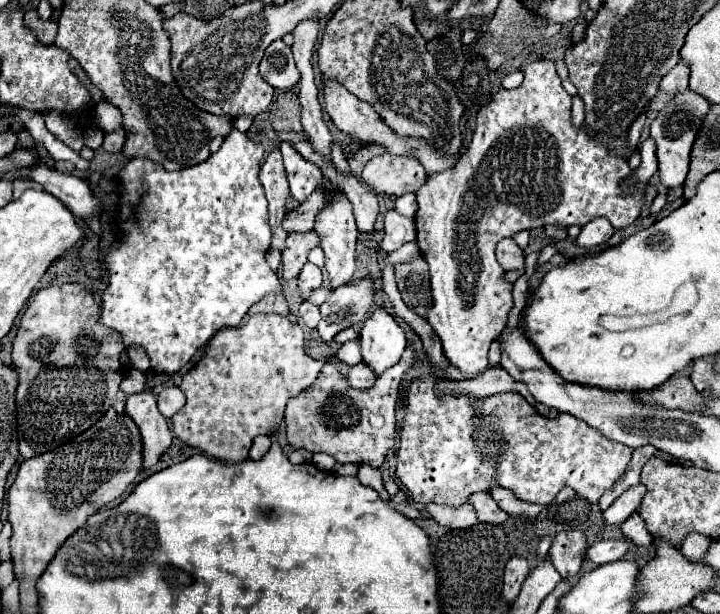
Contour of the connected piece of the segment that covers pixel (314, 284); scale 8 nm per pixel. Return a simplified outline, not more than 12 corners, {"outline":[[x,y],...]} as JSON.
{"outline":[[306,263],[298,275],[298,301],[322,285],[322,271]]}

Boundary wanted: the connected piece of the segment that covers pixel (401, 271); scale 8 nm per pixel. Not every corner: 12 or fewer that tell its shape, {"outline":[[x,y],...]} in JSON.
{"outline":[[426,261],[394,265],[404,303],[420,317],[432,305]]}

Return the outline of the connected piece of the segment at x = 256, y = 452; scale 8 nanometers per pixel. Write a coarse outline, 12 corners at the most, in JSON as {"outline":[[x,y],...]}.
{"outline":[[256,437],[250,459],[260,459],[270,449],[270,437]]}

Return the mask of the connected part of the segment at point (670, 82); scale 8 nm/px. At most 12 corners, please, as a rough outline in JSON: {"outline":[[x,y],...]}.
{"outline":[[680,59],[660,89],[668,95],[688,89],[690,67]]}

